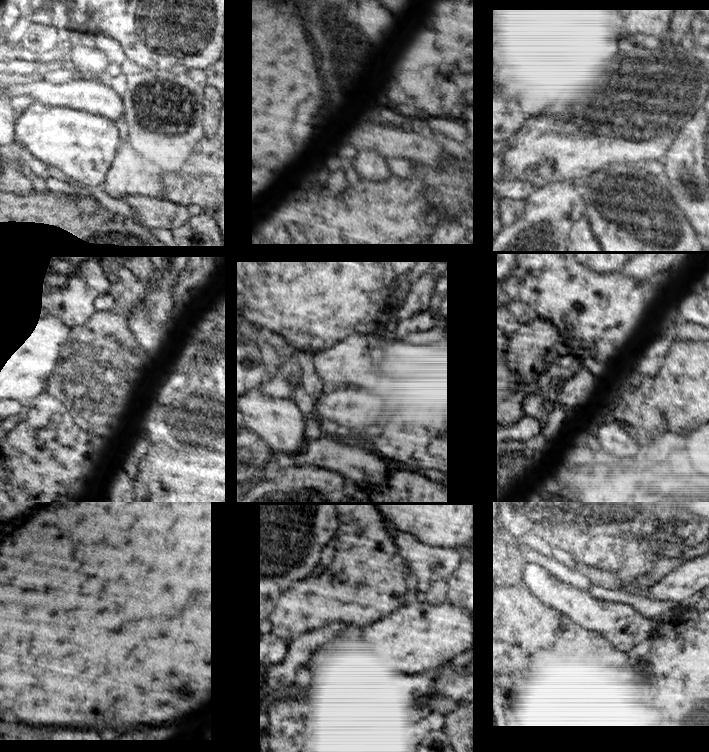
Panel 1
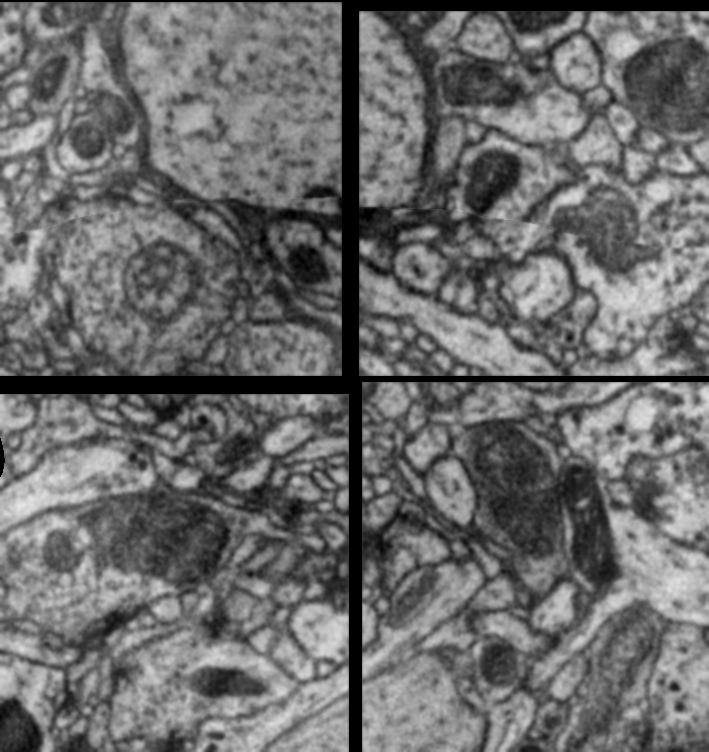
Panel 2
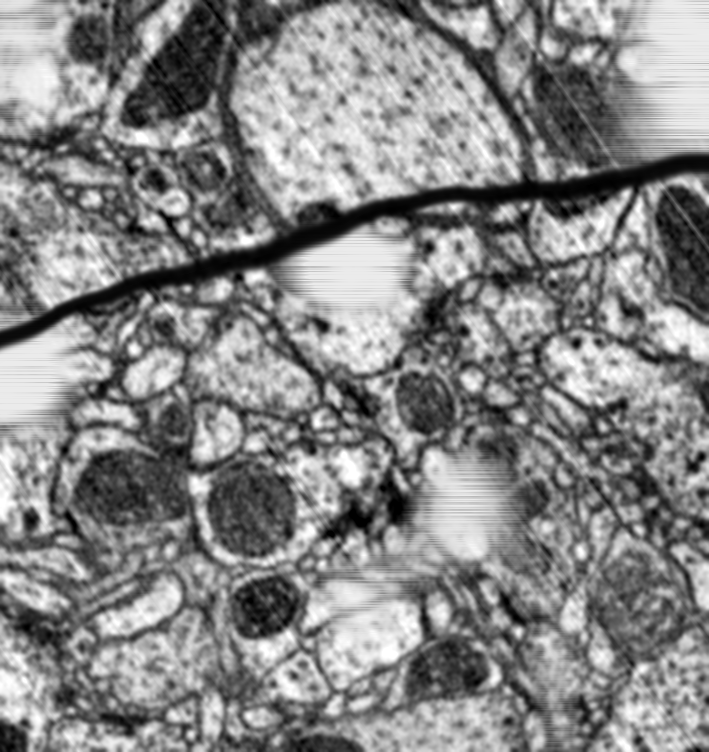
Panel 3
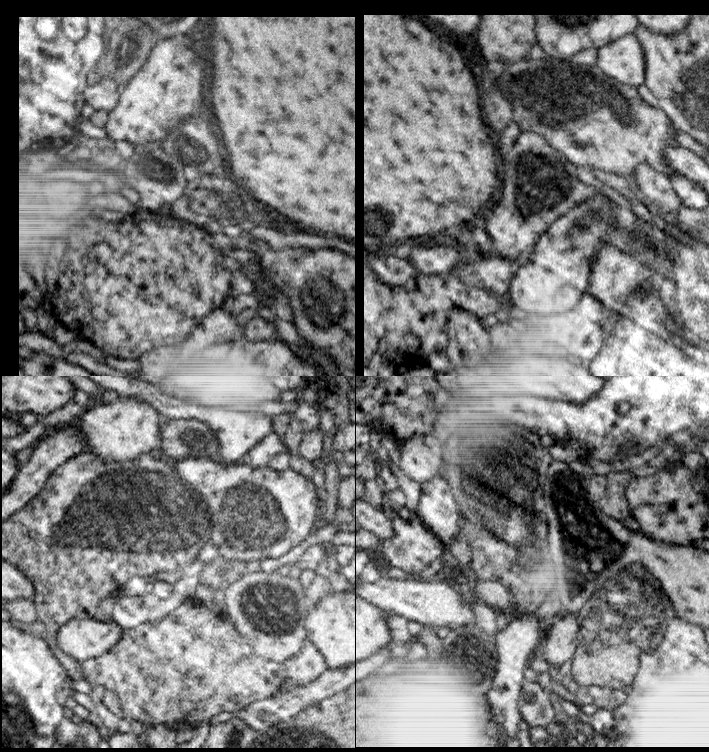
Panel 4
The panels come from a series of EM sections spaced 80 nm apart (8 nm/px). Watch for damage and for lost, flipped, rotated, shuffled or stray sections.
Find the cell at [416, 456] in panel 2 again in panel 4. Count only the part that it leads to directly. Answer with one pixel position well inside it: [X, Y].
[420, 456]

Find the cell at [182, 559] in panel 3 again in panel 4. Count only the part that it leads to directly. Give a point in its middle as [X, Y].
[219, 574]

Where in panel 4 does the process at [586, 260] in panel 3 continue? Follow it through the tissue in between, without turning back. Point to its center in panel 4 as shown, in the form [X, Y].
[579, 331]

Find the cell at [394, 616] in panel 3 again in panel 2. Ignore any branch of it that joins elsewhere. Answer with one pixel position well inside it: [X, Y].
[327, 633]

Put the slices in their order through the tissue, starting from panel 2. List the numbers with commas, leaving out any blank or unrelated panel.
2, 4, 1, 3

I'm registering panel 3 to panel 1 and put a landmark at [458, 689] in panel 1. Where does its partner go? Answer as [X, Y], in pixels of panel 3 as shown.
[539, 415]

